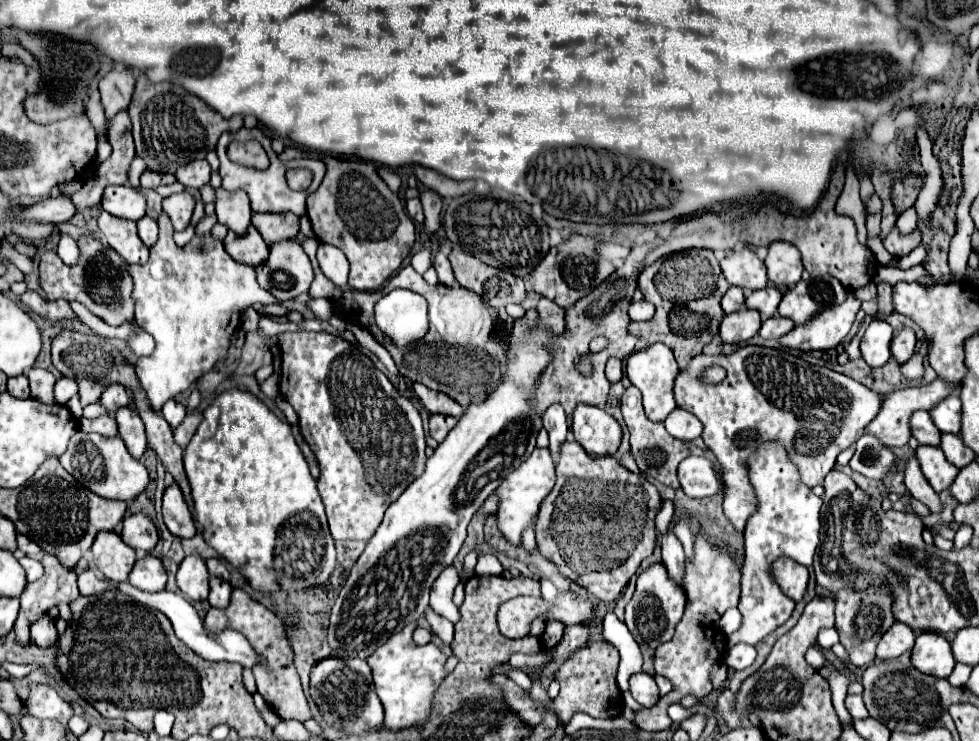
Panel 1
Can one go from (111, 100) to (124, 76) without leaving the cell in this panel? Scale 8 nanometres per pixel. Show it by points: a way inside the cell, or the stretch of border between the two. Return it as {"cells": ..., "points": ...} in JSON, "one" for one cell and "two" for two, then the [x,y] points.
{"cells":"one","points":[[110,82]]}

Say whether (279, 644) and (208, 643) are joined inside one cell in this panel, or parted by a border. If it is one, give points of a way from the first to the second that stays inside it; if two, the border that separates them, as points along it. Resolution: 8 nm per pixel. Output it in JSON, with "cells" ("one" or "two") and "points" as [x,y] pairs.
{"cells":"two","points":[[203,625],[211,633],[235,630],[243,634],[244,638],[248,640],[256,651],[256,654],[259,654],[265,660],[263,664]]}

